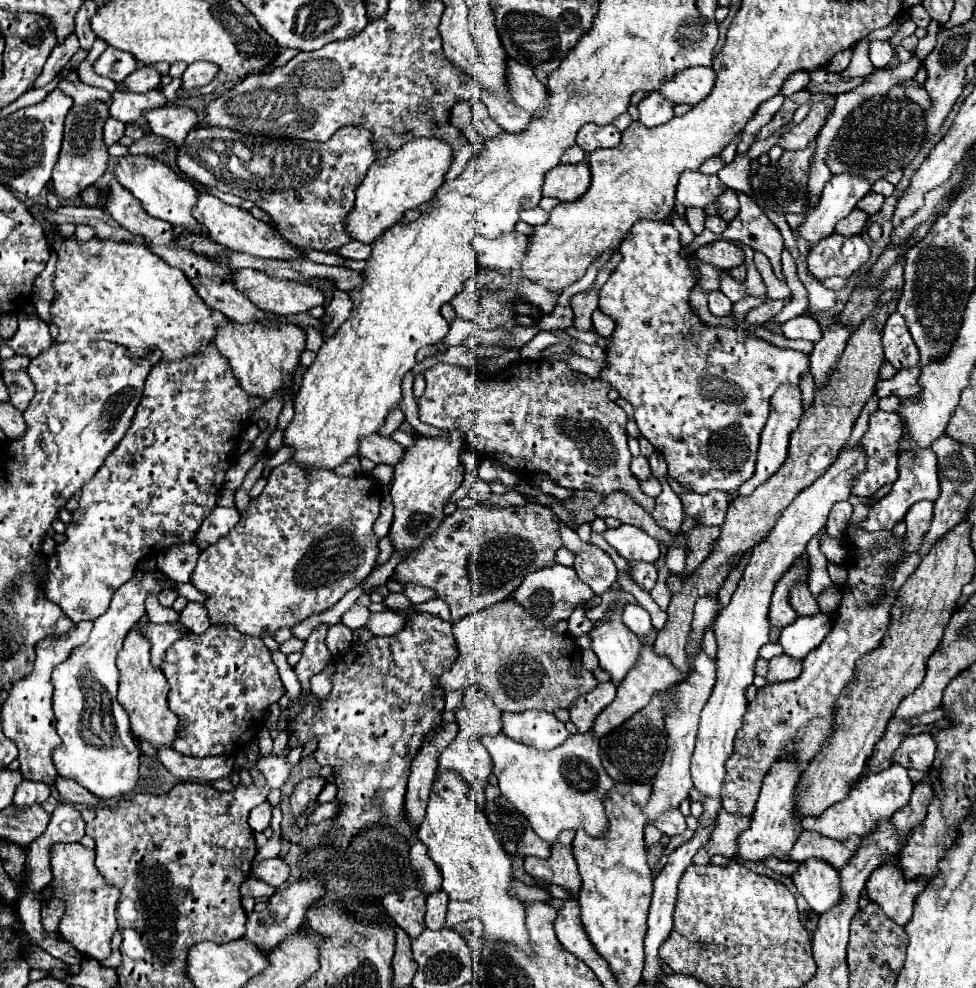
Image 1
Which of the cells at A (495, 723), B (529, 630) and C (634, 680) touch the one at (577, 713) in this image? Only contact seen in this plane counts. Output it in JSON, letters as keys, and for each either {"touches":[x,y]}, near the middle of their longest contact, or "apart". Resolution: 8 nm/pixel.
{"A":"apart","B":{"touches":[582,695]},"C":{"touches":[605,707]}}

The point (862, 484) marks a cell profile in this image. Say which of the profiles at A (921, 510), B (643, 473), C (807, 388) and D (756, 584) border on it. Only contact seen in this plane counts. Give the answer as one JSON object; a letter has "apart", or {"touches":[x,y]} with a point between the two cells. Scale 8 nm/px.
{"A":"apart","B":"apart","C":"apart","D":{"touches":[865,468]}}

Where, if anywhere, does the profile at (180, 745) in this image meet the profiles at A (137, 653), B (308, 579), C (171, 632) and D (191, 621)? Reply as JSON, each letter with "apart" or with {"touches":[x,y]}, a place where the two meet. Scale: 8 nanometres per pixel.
{"A":{"touches":[168,704]},"B":{"touches":[237,629]},"C":{"touches":[171,645]},"D":{"touches":[198,633]}}

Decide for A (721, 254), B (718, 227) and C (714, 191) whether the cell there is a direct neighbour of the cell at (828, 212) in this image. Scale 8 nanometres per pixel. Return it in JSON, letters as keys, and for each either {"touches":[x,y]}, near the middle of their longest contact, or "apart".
{"A":"apart","B":"apart","C":"apart"}

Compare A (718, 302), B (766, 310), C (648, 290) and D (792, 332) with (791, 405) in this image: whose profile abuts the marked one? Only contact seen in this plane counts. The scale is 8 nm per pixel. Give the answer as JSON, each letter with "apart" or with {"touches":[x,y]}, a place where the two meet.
{"A":"apart","B":"apart","C":{"touches":[775,391]},"D":"apart"}

